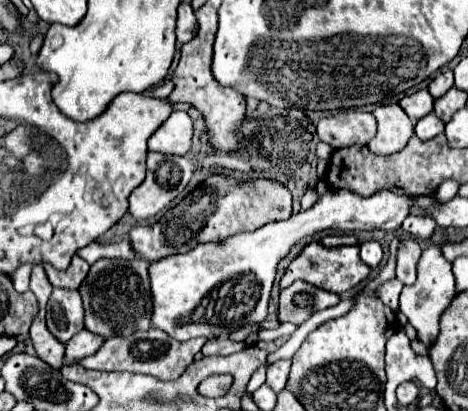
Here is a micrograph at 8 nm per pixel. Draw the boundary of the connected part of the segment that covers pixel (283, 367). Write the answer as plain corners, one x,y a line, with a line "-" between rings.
277,361
271,367
267,367
267,385
275,393
279,393
279,391
285,389
287,375
289,375
289,367
291,367
291,361

